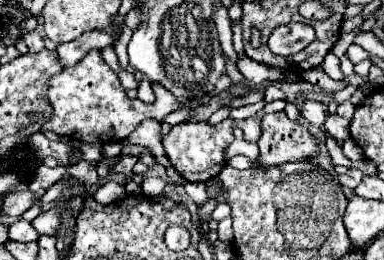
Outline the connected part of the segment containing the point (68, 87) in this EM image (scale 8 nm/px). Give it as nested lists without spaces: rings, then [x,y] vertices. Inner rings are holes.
[[[91,50],[77,66],[63,68],[49,80],[47,92],[49,104],[53,106],[53,118],[43,124],[41,130],[51,130],[59,136],[89,144],[107,144],[127,138],[143,120],[163,120],[169,112],[177,110],[177,98],[173,98],[163,86],[157,86],[157,100],[145,104],[141,100],[129,100],[121,88],[119,76],[105,64],[99,50]]]

